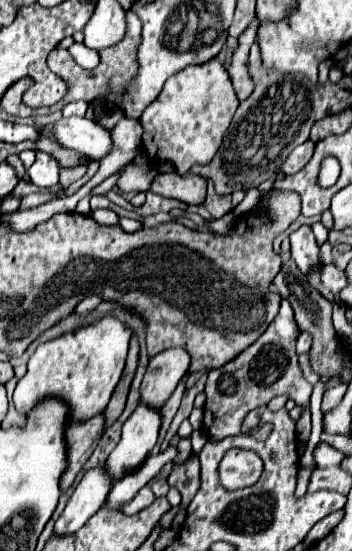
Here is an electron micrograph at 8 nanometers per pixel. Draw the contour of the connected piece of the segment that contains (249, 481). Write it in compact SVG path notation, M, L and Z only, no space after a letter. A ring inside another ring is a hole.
M230 449L220 463L220 483L234 491L254 485L262 475L262 459L244 449Z

